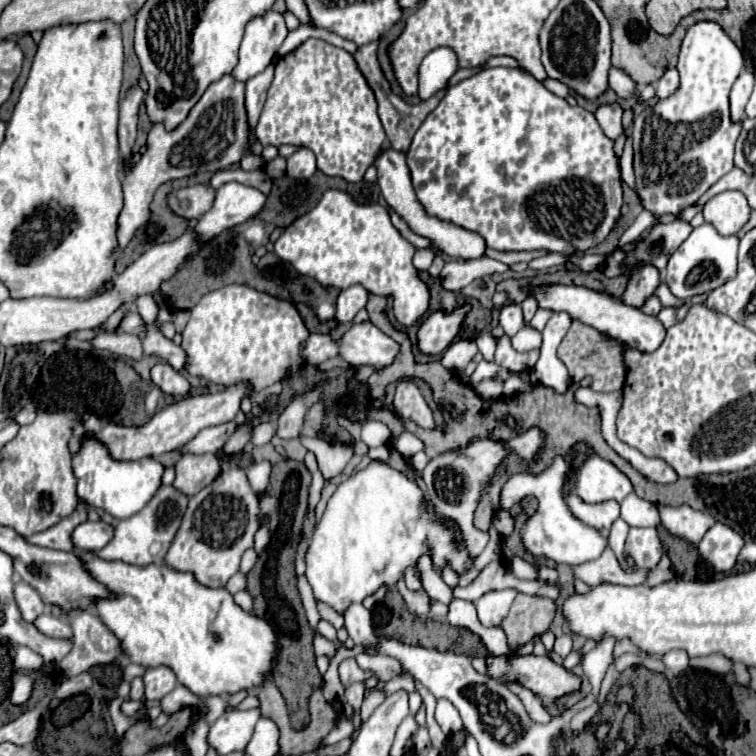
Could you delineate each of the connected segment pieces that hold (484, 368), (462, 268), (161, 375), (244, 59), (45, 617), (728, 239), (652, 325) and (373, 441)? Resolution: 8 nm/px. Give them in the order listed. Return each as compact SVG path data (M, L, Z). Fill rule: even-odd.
M482 360L482 362L476 366L476 370L474 370L474 374L470 376L470 380L472 380L474 384L478 384L478 382L482 382L482 380L486 380L486 378L494 378L494 376L500 376L502 380L506 380L506 378L510 376L510 372L508 372L508 370L500 370L496 364L490 364L490 362Z
M478 258L478 260L448 260L440 272L442 286L452 292L460 292L460 288L468 286L472 280L480 280L482 276L504 272L504 264L494 258Z
M166 362L156 364L156 366L152 368L152 382L154 382L162 392L172 394L172 396L184 396L184 394L188 394L188 390L190 390L188 380L186 380L180 372L172 370L172 366L168 366Z
M268 10L266 14L252 18L246 24L240 46L240 62L232 70L232 76L246 82L248 78L260 74L272 62L286 34L288 28L284 24L284 18L276 10Z
M44 612L40 618L36 618L34 626L50 638L72 638L72 628L68 626L68 622L52 616L50 612Z
M704 222L702 226L694 228L692 234L670 256L668 268L666 268L666 280L664 282L668 284L670 292L676 298L682 298L682 300L688 300L688 298L692 298L694 294L700 294L700 292L710 292L716 286L722 286L728 278L734 278L736 276L736 254L738 254L738 236L720 236L712 224ZM700 262L712 262L716 266L716 272L712 276L708 276L706 280L700 280L700 282L688 286L686 284L686 278L688 278L690 270L694 266L698 266Z
M530 284L528 292L530 296L536 298L538 308L552 310L552 312L566 312L572 320L580 320L582 324L588 324L598 332L604 332L640 352L656 350L662 344L666 334L664 326L660 326L660 322L656 322L654 316L648 316L638 308L628 306L606 292L598 292L584 286L564 286L564 284Z
M368 422L364 426L364 444L366 446L382 446L390 438L390 430L382 422Z

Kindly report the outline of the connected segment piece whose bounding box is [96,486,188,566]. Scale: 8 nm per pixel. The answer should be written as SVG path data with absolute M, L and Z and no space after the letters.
M162 486L140 512L132 514L130 518L114 522L112 540L96 554L108 562L126 562L126 564L134 564L134 566L162 564L164 554L180 526L182 514L186 512L186 506L188 506L188 498L184 498L184 494L176 494L176 490L172 490L172 486Z

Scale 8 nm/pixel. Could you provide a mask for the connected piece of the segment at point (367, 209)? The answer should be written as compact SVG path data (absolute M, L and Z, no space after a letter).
M328 190L324 192L322 200L312 208L308 214L296 218L282 236L274 242L274 252L280 260L288 261L288 264L298 270L304 276L312 276L324 286L336 286L336 288L348 288L352 284L362 284L370 294L376 296L394 296L394 314L396 320L404 326L414 324L426 310L430 292L426 284L418 278L416 268L412 266L412 256L416 248L402 238L402 234L394 228L390 214L380 204L356 204L346 192L340 190Z

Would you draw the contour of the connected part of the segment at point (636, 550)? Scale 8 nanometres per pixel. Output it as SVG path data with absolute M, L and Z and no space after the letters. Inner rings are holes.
M630 528L626 552L632 556L636 568L654 568L664 556L656 528Z

